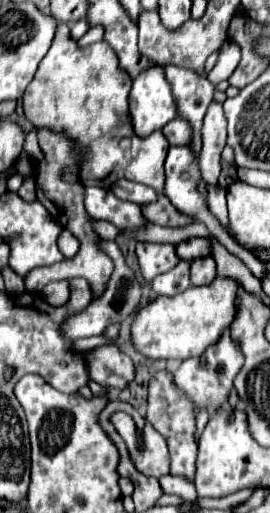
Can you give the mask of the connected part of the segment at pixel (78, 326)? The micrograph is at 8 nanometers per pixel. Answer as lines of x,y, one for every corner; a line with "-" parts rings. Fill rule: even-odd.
104,241
104,243
102,243
102,249
104,249
104,251
112,257
112,261
114,261
112,277
110,277
110,281
106,283
106,289
104,289
104,295
102,295
102,297
94,299
82,313
68,317
68,321
64,323
64,335
66,335
70,341
80,339
80,337
102,335
108,325
120,325
128,315
132,315
132,313
138,309
142,291
140,291
140,283
138,283
138,279
136,279
136,271
126,263
124,253
120,251
120,247
118,247
116,241

